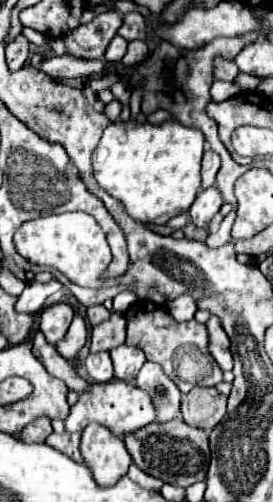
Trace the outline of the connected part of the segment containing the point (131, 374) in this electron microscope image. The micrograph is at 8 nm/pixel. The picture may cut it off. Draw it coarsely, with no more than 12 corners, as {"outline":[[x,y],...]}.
{"outline":[[138,347],[110,351],[114,377],[132,383],[144,365]]}

